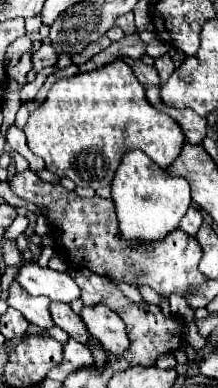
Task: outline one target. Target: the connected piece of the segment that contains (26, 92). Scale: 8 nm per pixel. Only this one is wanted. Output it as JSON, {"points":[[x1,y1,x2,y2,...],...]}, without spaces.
{"points":[[44,67,38,75,36,75,36,79,32,81,32,83,28,83,28,85,24,85,22,89,20,89,20,99,22,101,32,101,32,99,36,99,36,93,38,93,38,89,44,85,44,81,50,77,50,75,54,75,56,73,56,67]]}

